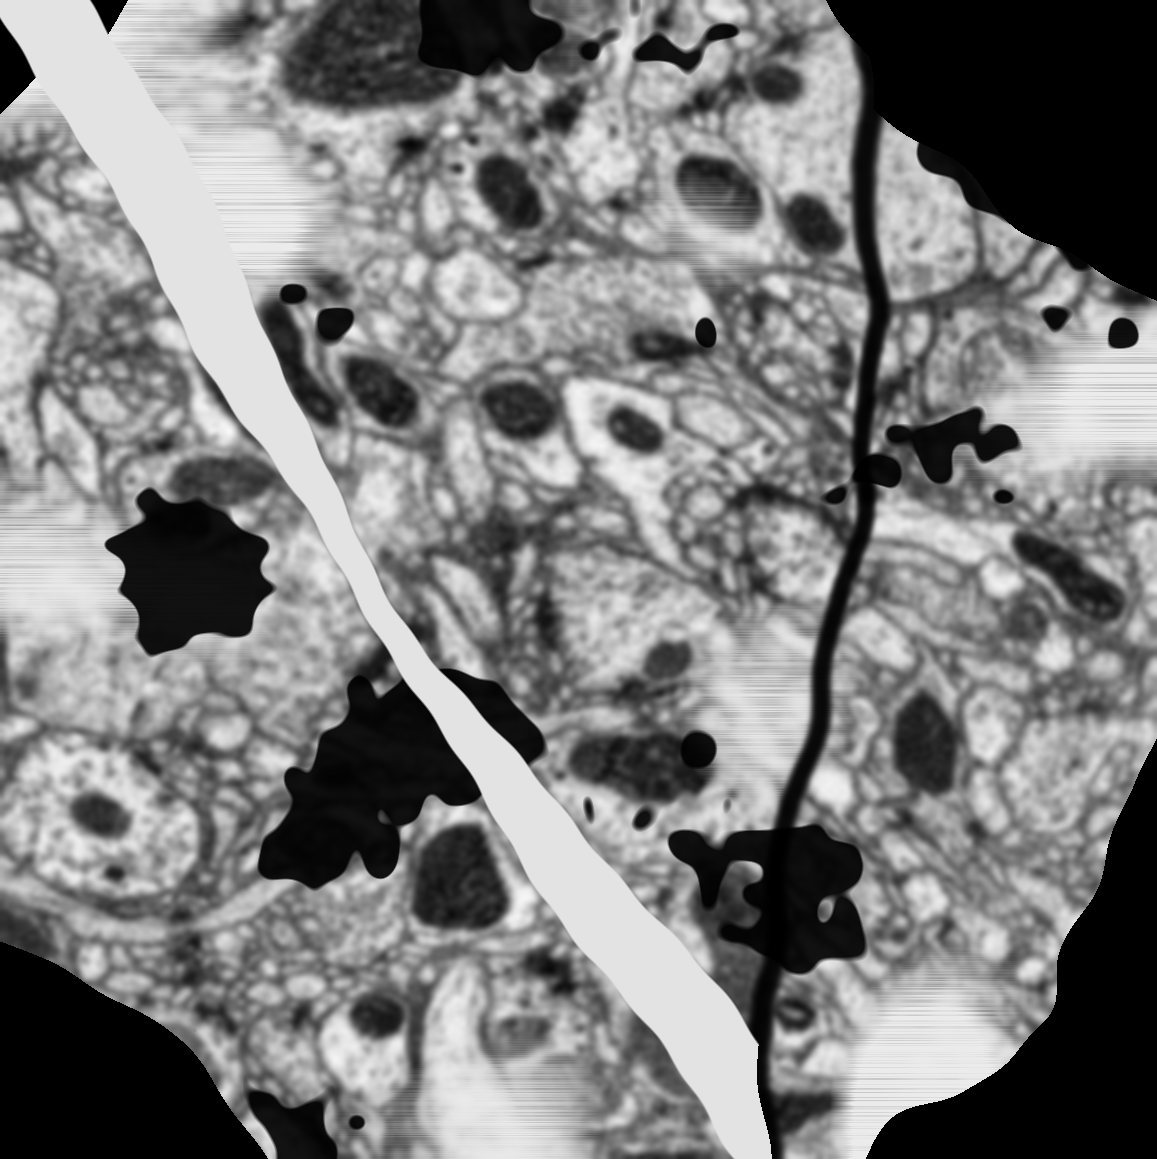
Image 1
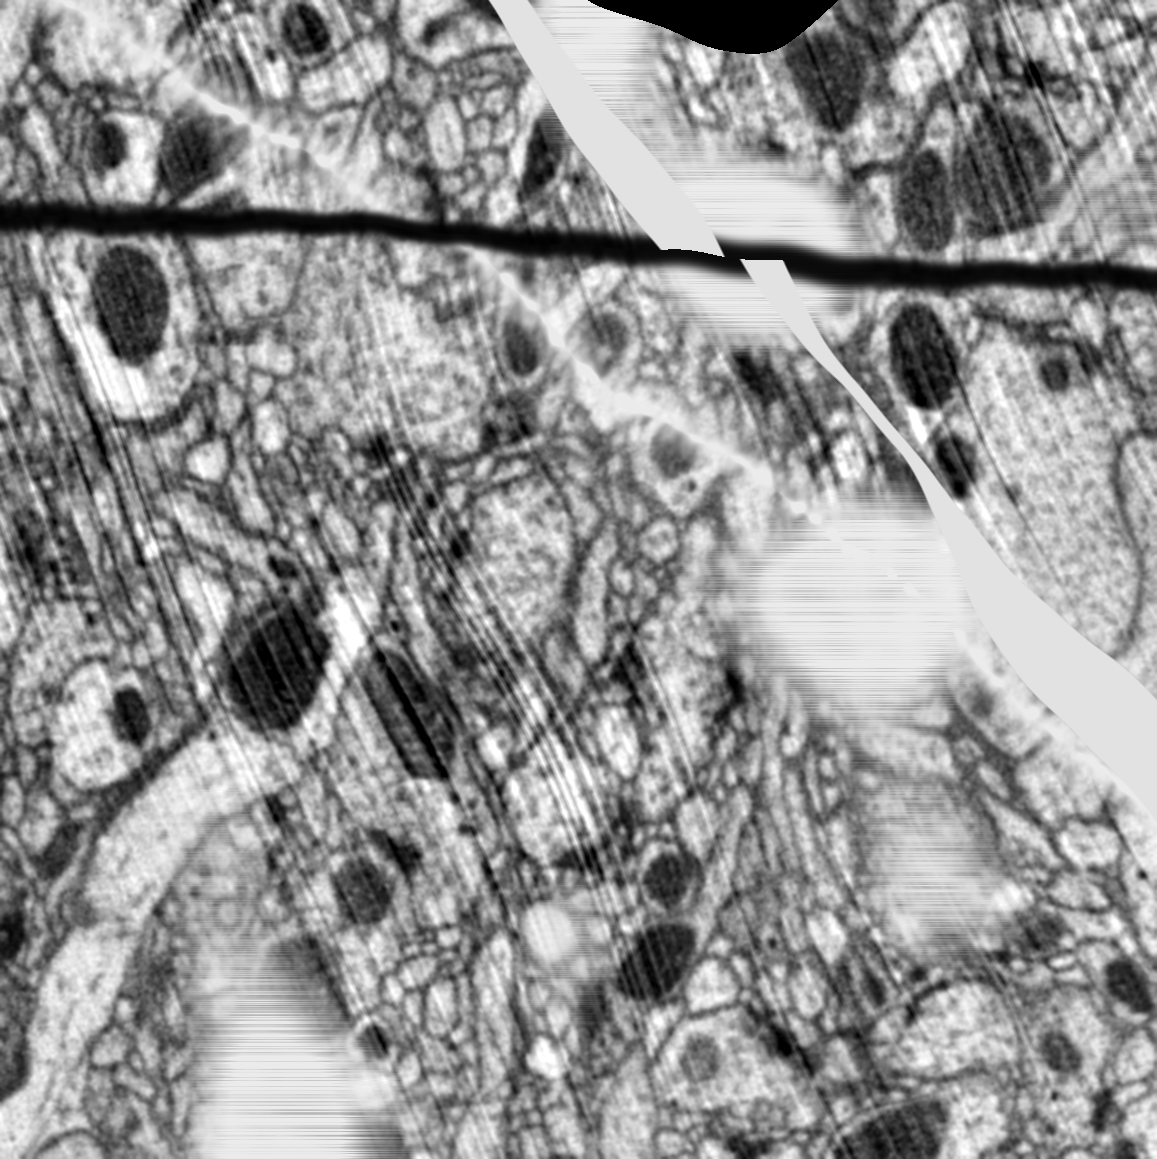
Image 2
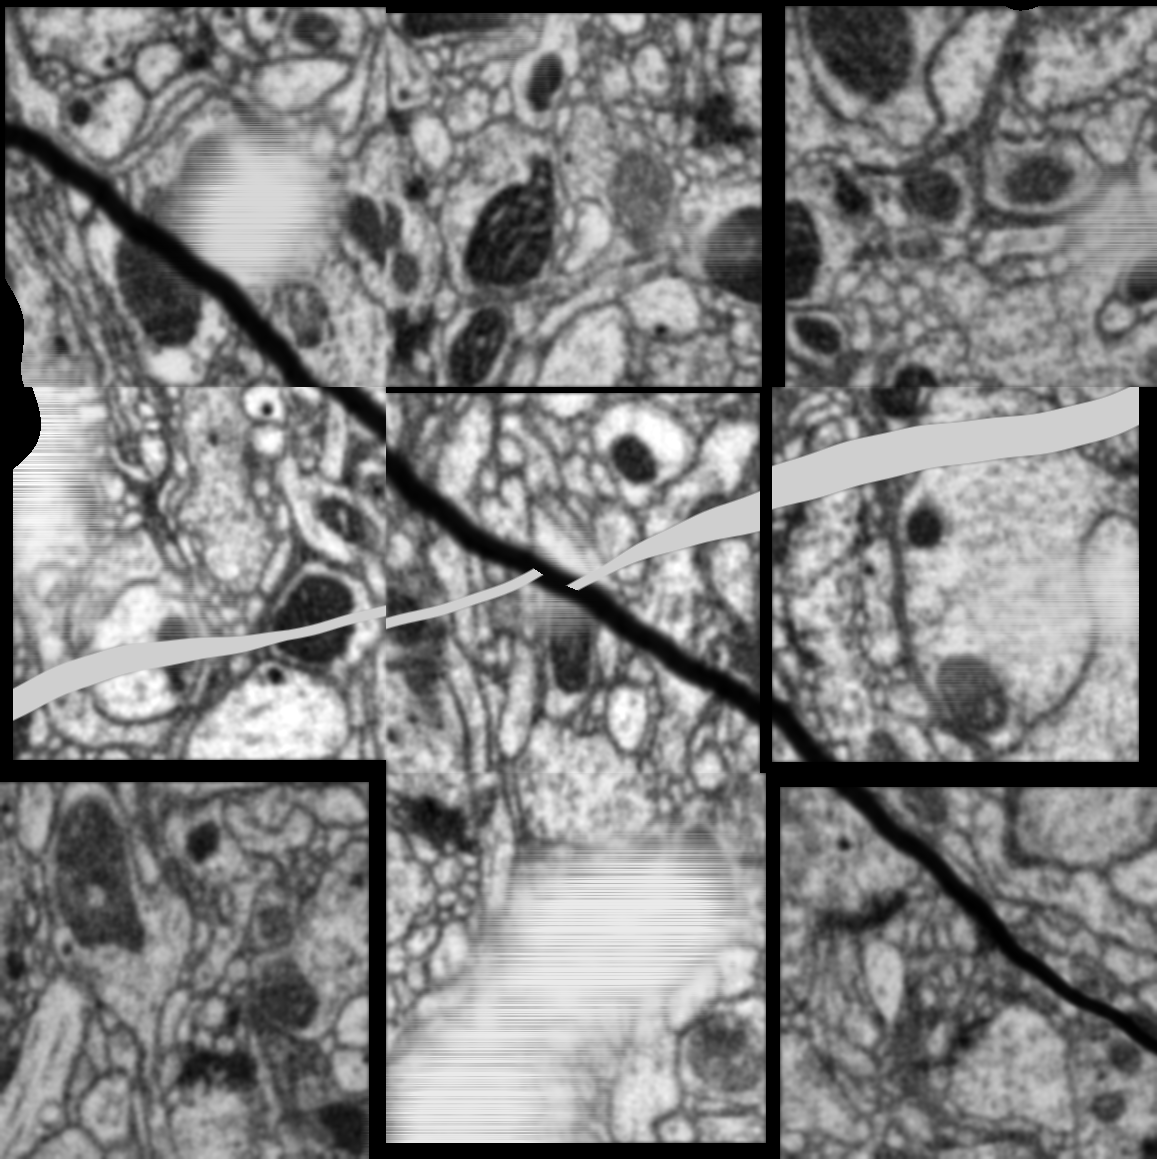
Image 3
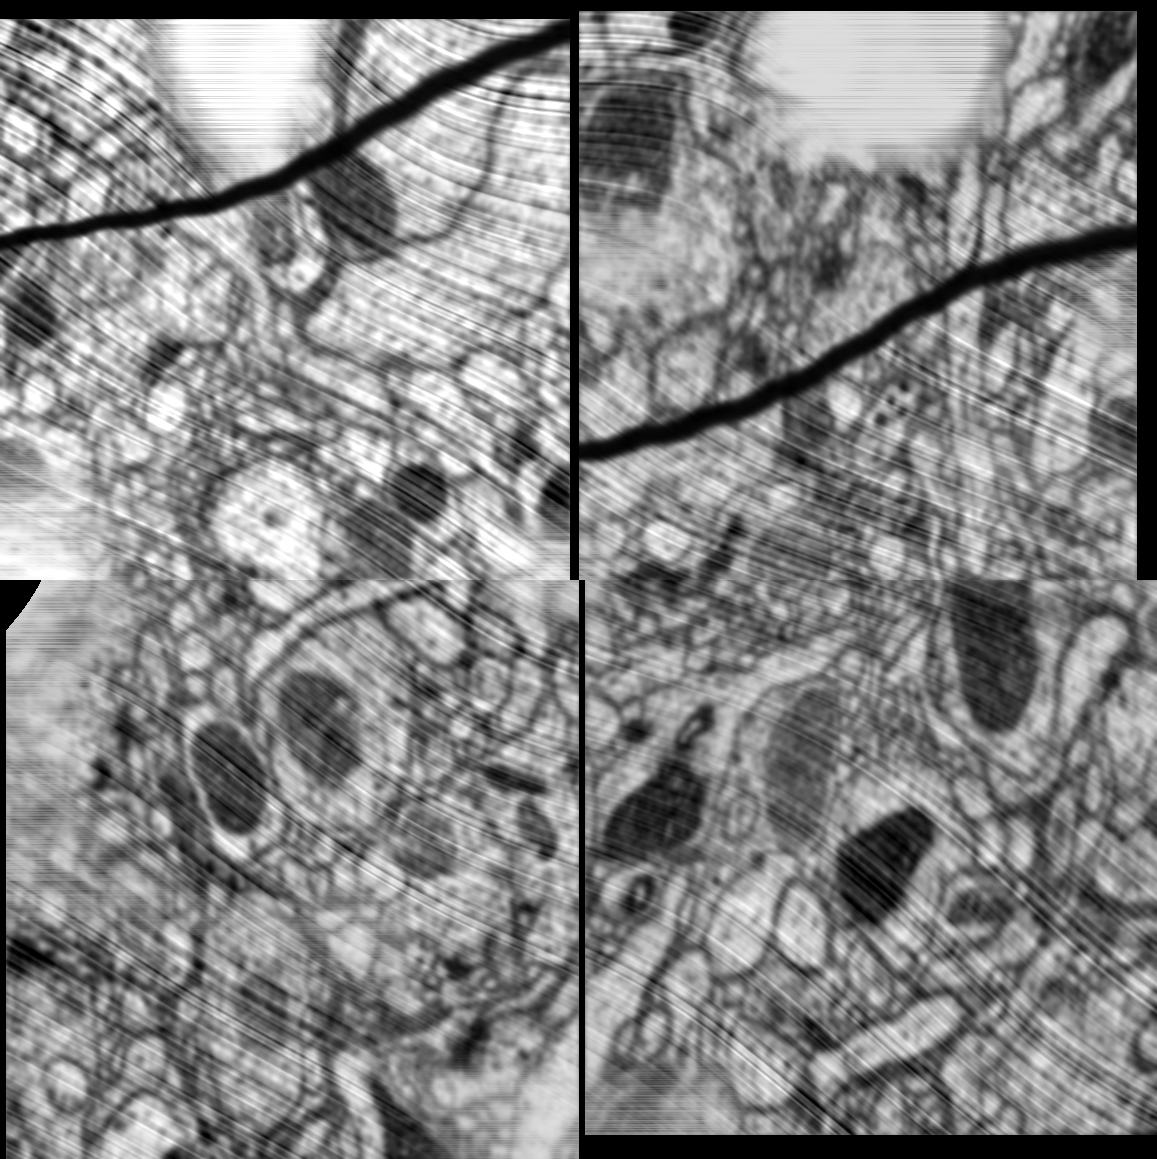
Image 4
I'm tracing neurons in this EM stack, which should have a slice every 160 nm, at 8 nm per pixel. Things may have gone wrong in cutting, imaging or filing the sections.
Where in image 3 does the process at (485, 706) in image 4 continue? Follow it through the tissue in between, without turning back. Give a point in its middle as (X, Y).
(346, 104)

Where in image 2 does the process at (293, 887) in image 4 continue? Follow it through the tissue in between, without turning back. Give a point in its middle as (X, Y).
(229, 407)

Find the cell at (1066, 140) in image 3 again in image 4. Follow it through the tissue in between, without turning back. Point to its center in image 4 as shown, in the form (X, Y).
(1137, 868)

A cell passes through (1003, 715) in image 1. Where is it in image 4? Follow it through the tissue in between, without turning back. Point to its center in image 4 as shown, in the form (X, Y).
(40, 400)

